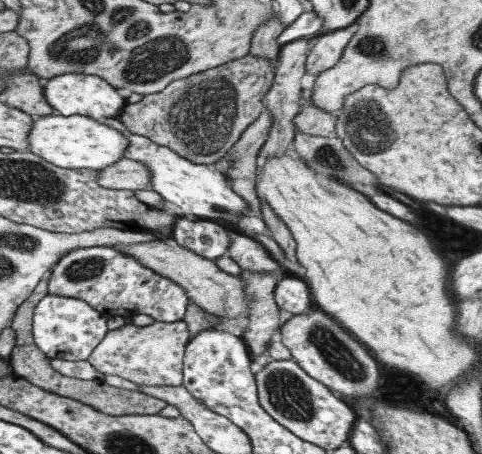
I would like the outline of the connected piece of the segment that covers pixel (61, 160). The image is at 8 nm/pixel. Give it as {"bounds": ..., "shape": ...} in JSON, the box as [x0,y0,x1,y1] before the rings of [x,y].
{"bounds":[26,115,126,170],"shape":[[[46,115],[33,117],[26,138],[26,152],[44,159],[46,163],[62,169],[102,170],[123,159],[126,139],[118,130],[107,126],[104,119],[95,120],[86,116]]]}

